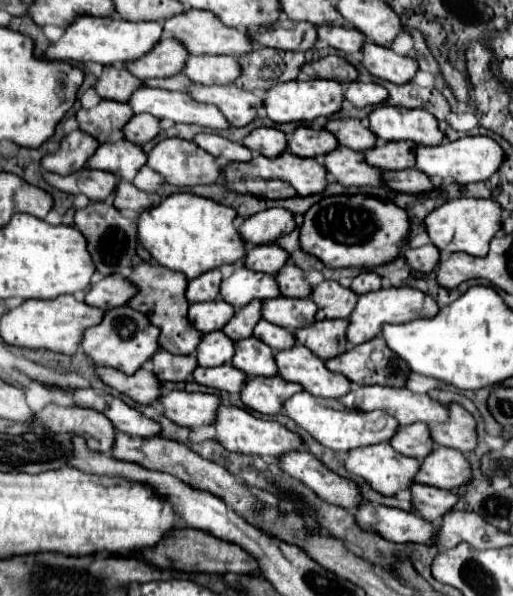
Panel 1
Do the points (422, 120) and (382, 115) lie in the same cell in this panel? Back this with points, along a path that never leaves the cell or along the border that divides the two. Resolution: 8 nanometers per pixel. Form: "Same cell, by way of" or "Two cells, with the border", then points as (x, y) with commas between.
Same cell, by way of (423, 120), (420, 113), (402, 130), (394, 117)

